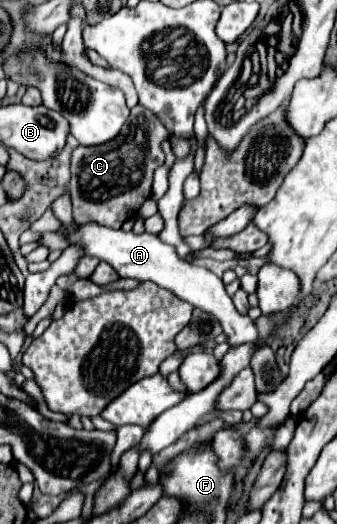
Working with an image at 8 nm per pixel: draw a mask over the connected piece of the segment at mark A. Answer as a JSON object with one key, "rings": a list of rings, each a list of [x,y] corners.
{"rings":[[[96,222],[78,224],[74,230],[60,224],[58,234],[70,242],[70,246],[82,248],[86,256],[94,256],[98,260],[108,262],[122,278],[134,278],[134,280],[152,280],[160,284],[162,288],[172,290],[182,300],[190,302],[192,306],[216,316],[224,328],[224,334],[228,336],[228,344],[242,344],[242,342],[256,342],[256,328],[248,316],[242,316],[236,312],[232,298],[226,294],[224,282],[212,274],[206,268],[198,268],[190,262],[184,262],[178,258],[176,248],[162,244],[158,236],[154,234],[134,234],[124,230],[114,230],[100,226]]]}

